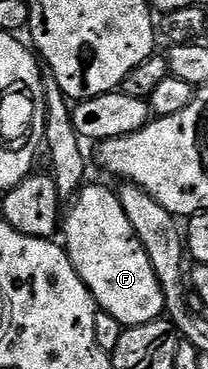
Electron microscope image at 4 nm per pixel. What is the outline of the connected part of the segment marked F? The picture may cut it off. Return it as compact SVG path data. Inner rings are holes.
M89 183L77 192L70 205L73 206L63 213L63 248L79 279L97 300L98 310L111 315L111 319L119 319L123 327L158 320L165 313L163 291L159 279L155 279L155 267L151 267L151 259L147 259L147 251L139 243L139 235L135 235L135 227L131 227L131 219L127 219L116 192L105 185Z

